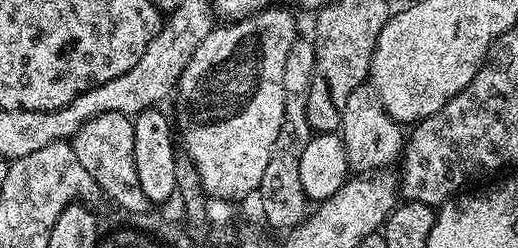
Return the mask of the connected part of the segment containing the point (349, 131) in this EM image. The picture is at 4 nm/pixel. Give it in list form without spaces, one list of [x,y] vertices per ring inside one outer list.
[[[370,88],[354,90],[354,92],[349,95],[349,100],[345,100],[345,108],[341,116],[338,133],[343,139],[347,165],[359,176],[390,167],[392,165],[391,161],[393,161],[394,158],[396,161],[396,159],[402,155],[405,145],[404,127],[396,122],[395,118],[391,116],[389,112],[385,112],[383,105],[376,100],[374,90]]]

